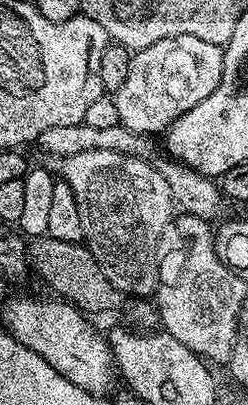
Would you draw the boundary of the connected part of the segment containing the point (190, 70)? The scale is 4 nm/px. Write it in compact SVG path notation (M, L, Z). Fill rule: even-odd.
M190 35L163 37L163 41L136 52L126 80L115 92L120 126L150 137L156 136L156 131L164 132L183 113L195 109L203 97L215 93L219 77L223 77L224 56L222 44L199 41L199 37Z

